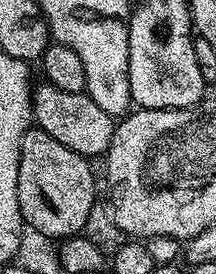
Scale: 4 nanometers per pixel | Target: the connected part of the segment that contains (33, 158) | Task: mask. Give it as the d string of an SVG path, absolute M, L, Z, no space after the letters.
M34 125L22 139L22 152L18 158L18 208L22 214L22 222L27 228L39 231L50 239L65 241L77 236L85 229L88 215L96 206L94 200L94 171L90 168L91 160L85 155L68 149L68 145L60 145L56 137L48 137Z

